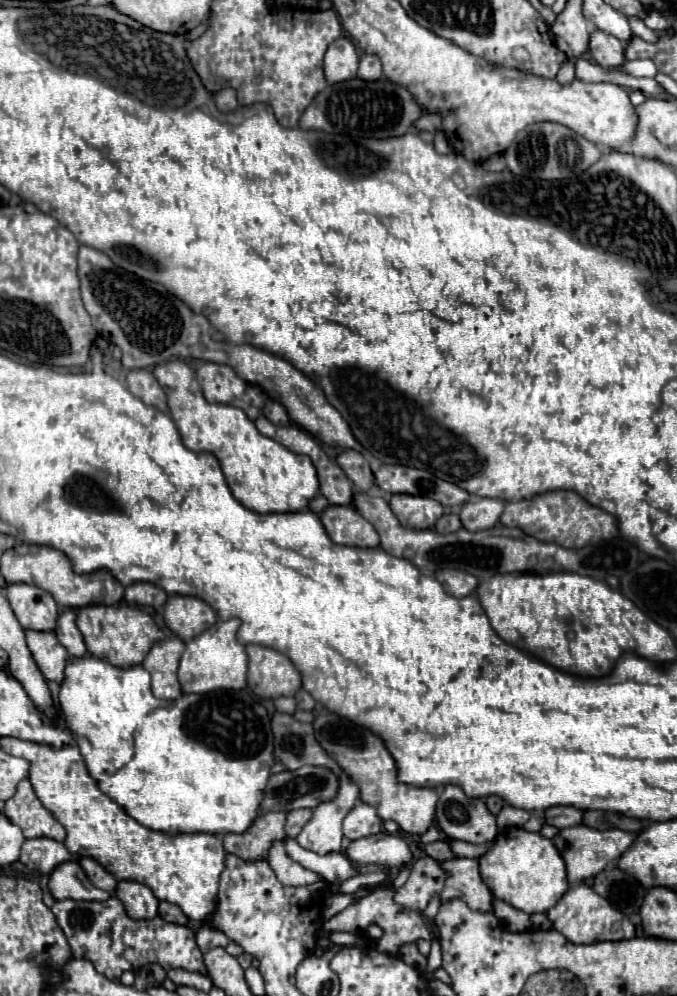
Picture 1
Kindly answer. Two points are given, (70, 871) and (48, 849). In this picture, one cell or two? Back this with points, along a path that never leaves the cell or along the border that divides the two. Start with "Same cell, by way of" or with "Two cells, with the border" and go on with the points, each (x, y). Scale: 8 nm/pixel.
Two cells, with the border (47, 877), (58, 866), (60, 866), (60, 864), (63, 864), (65, 861), (73, 861), (75, 859)

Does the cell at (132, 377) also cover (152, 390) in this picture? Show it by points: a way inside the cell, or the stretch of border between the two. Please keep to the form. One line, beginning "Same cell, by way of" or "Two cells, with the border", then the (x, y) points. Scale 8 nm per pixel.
Same cell, by way of (144, 381), (148, 392)

